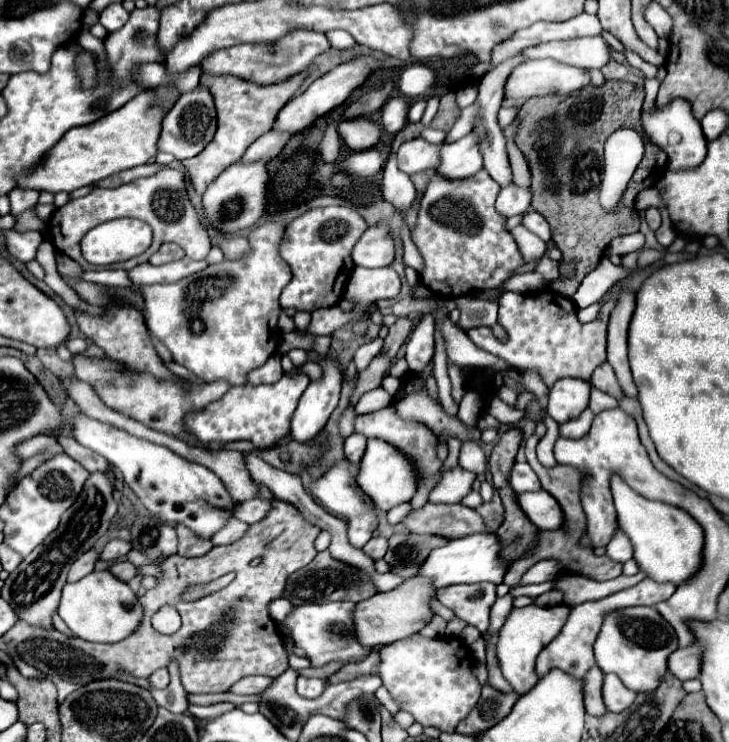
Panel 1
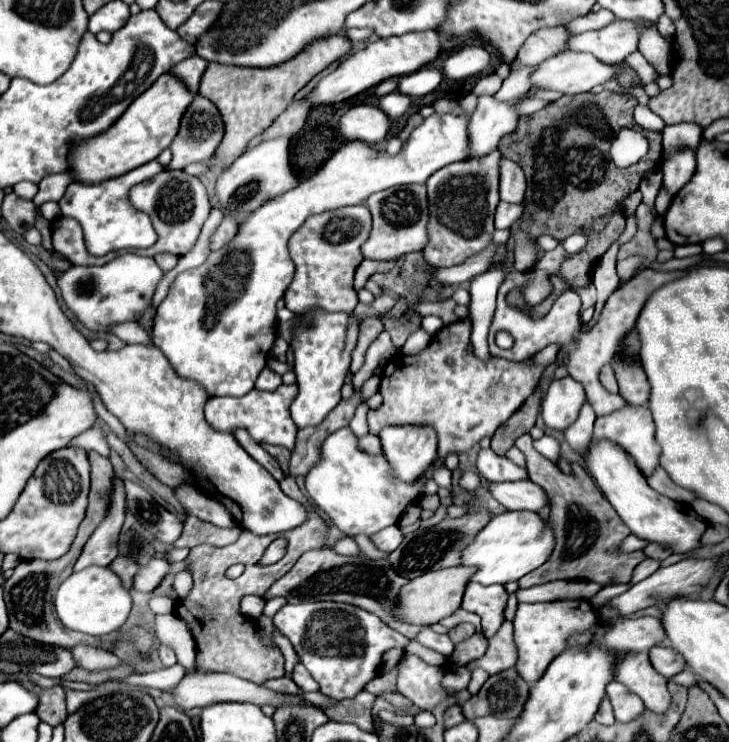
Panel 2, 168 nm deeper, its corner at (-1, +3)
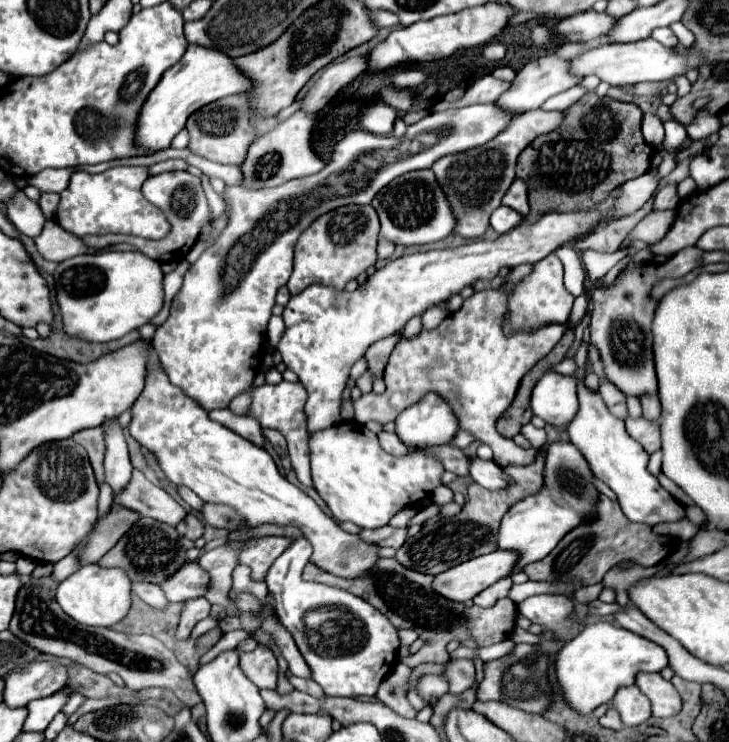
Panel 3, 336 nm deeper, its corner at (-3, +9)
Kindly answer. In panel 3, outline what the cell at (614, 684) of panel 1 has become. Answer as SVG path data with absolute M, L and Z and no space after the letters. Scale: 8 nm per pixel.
M636 686L620 688L612 702L614 708L620 712L624 726L638 726L652 716L650 700L646 700L646 696L642 696L642 692Z

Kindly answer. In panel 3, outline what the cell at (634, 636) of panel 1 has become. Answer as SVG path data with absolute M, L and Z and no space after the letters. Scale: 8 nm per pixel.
M638 674L636 686L650 698L652 716L670 718L682 710L682 698L678 690L660 674Z

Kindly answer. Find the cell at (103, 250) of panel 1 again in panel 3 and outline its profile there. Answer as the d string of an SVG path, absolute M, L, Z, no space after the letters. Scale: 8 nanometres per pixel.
M116 166L102 174L74 172L68 188L60 194L56 222L70 234L84 238L90 234L132 234L142 238L164 238L170 232L170 222L164 212L146 202L140 186L148 178L144 166Z

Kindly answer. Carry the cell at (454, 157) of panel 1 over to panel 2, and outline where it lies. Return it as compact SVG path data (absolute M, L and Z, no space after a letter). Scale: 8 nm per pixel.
M492 96L478 98L478 108L468 124L468 158L480 158L494 152L500 138L516 128L518 114L512 110L514 104L516 102L496 102Z

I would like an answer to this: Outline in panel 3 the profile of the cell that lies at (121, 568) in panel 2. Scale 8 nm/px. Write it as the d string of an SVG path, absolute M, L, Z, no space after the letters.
M132 584L132 592L140 600L144 600L148 606L152 606L156 610L166 610L166 606L170 604L166 594L158 586L154 586L154 584Z

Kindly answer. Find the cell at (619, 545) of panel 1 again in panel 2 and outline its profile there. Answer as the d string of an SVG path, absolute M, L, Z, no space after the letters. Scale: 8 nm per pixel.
M586 402L586 404L582 406L582 410L580 410L578 420L576 420L572 426L568 426L568 428L564 430L566 442L568 442L570 448L572 448L574 452L578 452L580 456L584 456L584 452L586 452L588 446L590 446L594 420L596 420L594 410L592 410L592 406Z

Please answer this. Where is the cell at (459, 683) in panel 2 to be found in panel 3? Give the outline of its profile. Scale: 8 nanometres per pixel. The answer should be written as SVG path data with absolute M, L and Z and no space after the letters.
M422 676L416 690L418 696L426 702L426 706L430 706L434 700L446 694L446 680L442 680L442 676Z

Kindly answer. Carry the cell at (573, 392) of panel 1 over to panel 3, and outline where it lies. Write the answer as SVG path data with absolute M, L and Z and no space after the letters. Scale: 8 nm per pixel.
M546 372L532 390L532 412L546 424L566 426L578 412L576 380L556 372Z

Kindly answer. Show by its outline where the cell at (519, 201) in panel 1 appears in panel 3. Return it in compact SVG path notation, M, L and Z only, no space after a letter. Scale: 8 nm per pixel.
M500 206L498 210L492 212L492 218L490 218L490 226L498 232L498 234L506 234L510 232L514 226L518 226L522 222L522 216L516 214L512 208L506 208L506 206Z

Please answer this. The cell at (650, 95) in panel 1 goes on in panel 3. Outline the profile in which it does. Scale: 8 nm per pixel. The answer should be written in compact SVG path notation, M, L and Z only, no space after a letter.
M652 114L644 116L644 120L642 120L642 132L644 132L644 140L652 148L660 148L662 146L664 128L662 128L662 122L656 116L652 116Z

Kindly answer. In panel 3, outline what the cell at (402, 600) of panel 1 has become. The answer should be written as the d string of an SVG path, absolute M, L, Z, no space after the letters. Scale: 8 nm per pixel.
M496 550L486 556L462 562L434 578L434 590L448 600L468 602L488 586L512 574L518 564L518 552Z

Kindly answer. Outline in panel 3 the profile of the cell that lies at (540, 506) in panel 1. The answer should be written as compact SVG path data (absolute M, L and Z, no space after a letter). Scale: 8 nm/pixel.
M470 456L470 476L484 488L506 486L506 476L502 476L502 468L492 460L482 460L478 456Z

